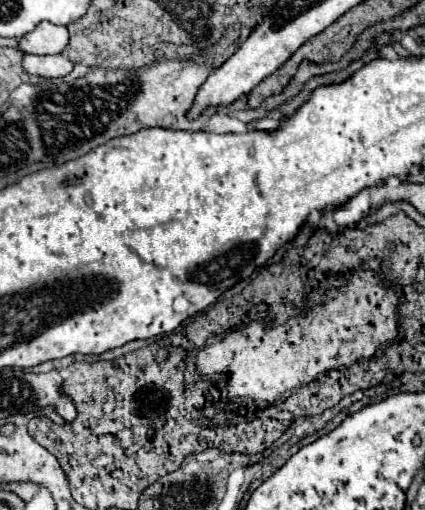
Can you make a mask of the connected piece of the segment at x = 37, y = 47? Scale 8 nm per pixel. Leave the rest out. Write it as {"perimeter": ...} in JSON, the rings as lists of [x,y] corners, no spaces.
{"perimeter":[[[39,23],[39,27],[19,39],[23,53],[35,55],[57,55],[69,45],[69,29],[53,23]]]}

